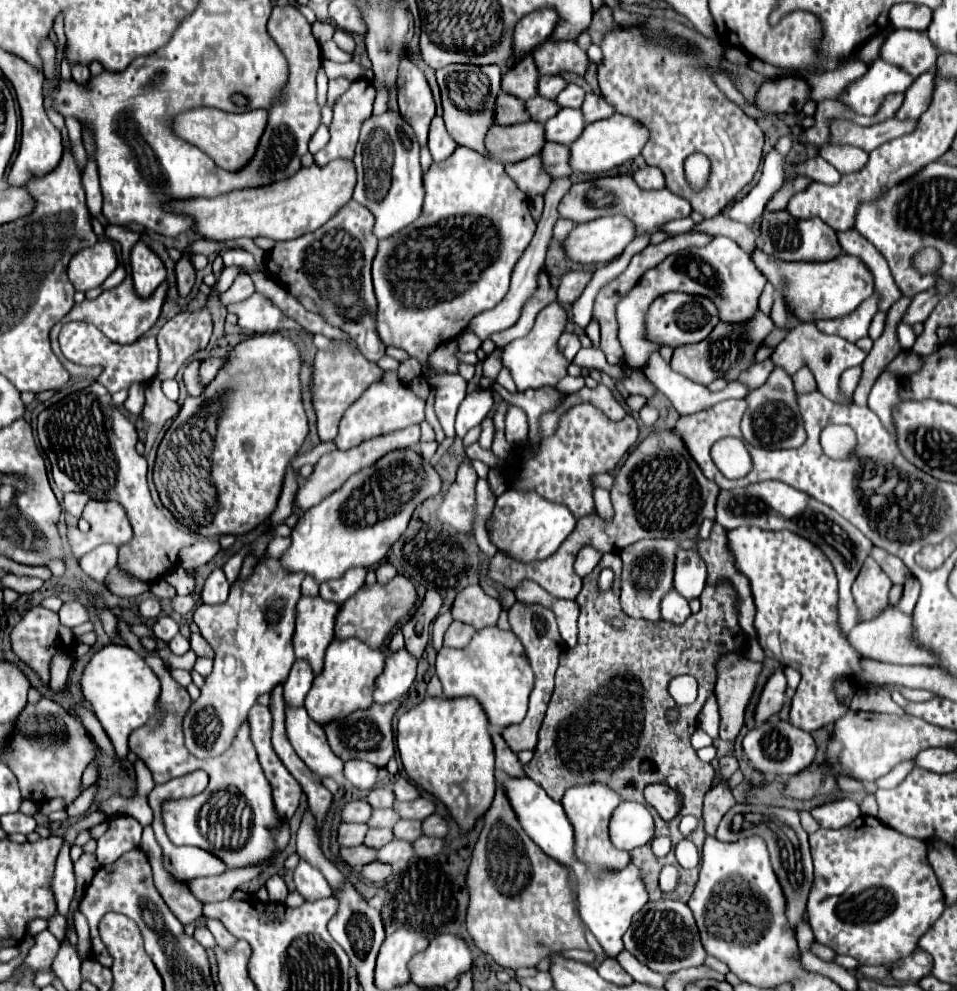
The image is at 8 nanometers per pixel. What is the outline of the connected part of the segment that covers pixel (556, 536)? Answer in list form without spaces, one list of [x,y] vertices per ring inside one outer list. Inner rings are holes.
[[[507,490],[495,500],[491,518],[493,530],[487,532],[491,544],[497,548],[497,552],[505,552],[509,558],[525,564],[545,560],[551,554],[555,554],[563,540],[573,532],[577,522],[569,508],[553,504],[535,492],[517,492],[517,490]]]

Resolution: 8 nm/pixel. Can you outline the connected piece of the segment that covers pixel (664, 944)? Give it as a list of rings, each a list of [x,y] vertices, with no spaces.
[[[669,898],[647,902],[643,910],[639,910],[633,916],[633,924],[625,932],[623,942],[627,952],[631,952],[639,962],[649,966],[653,972],[661,972],[661,974],[671,974],[675,970],[689,966],[701,966],[707,956],[689,906]]]

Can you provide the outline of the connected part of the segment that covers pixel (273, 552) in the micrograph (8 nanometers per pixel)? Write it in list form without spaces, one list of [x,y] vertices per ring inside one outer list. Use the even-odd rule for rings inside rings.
[[[276,537],[269,543],[265,554],[260,558],[260,560],[265,560],[265,558],[279,558],[281,554],[288,549],[291,544],[290,537]]]

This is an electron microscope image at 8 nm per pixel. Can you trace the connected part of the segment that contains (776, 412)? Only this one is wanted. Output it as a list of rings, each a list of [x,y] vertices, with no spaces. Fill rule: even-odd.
[[[775,368],[763,386],[751,390],[745,396],[745,402],[747,402],[747,410],[741,420],[741,432],[751,446],[765,448],[765,450],[799,448],[807,440],[799,406],[797,406],[797,394],[793,390],[791,376],[785,370]]]

